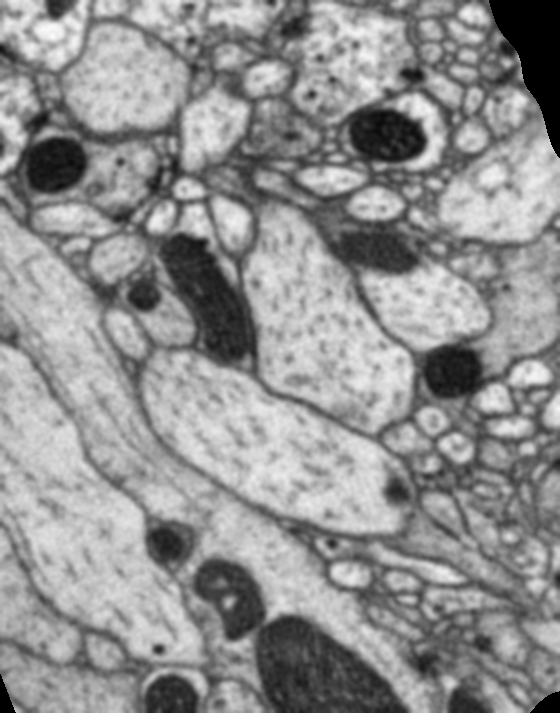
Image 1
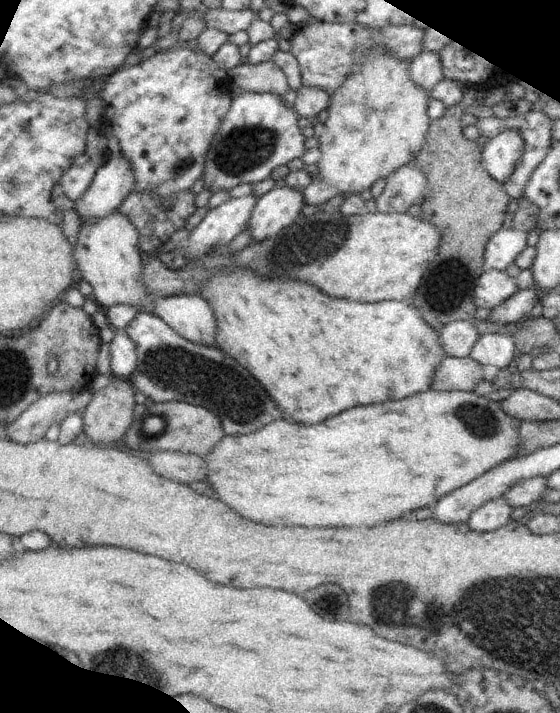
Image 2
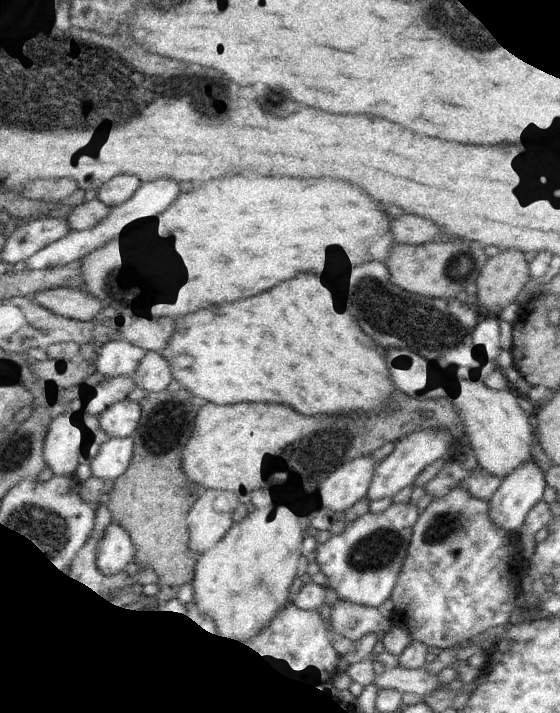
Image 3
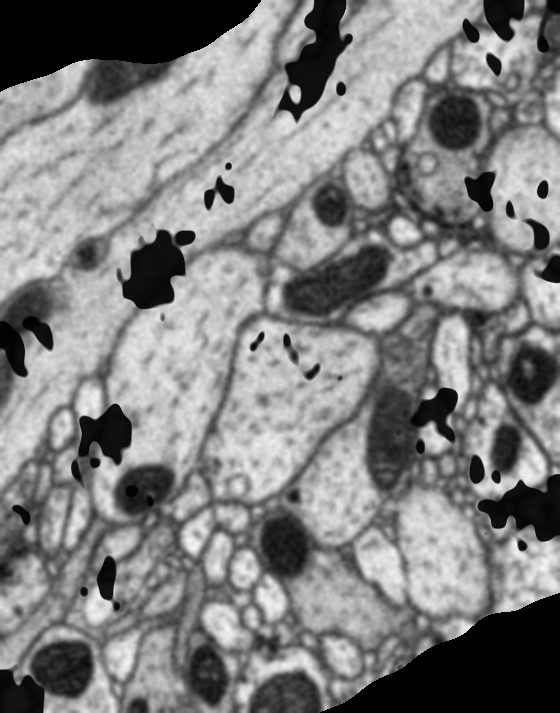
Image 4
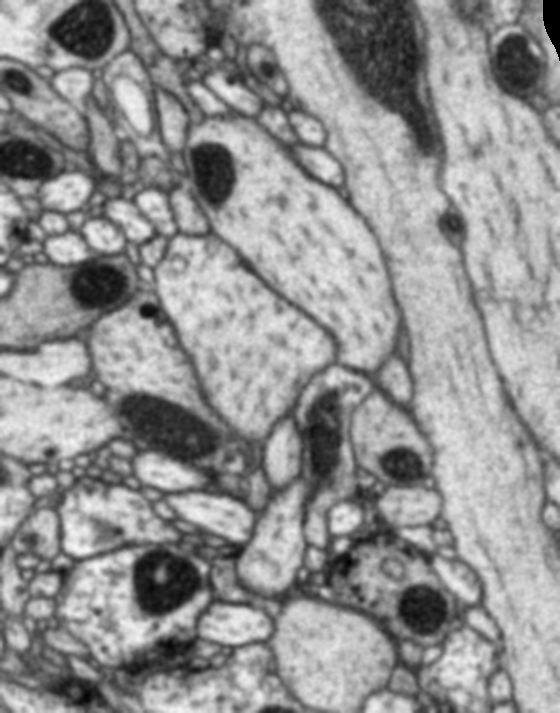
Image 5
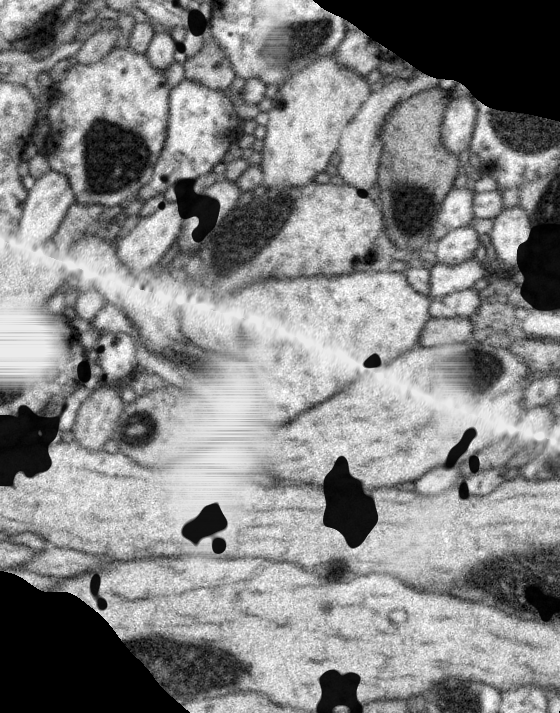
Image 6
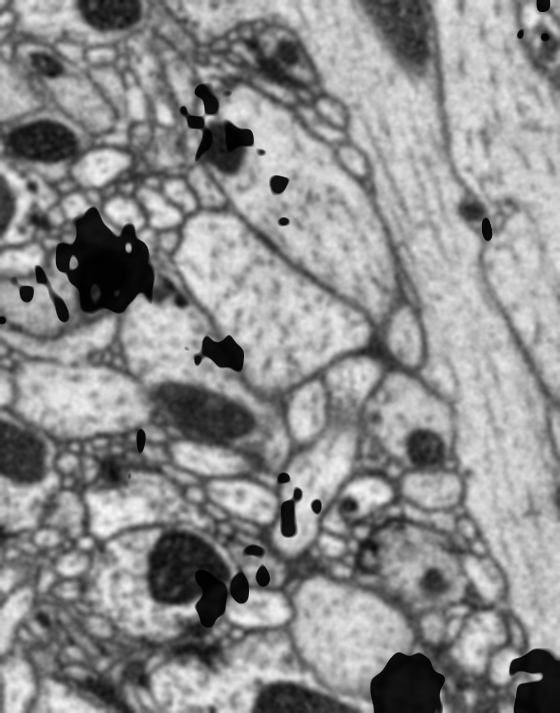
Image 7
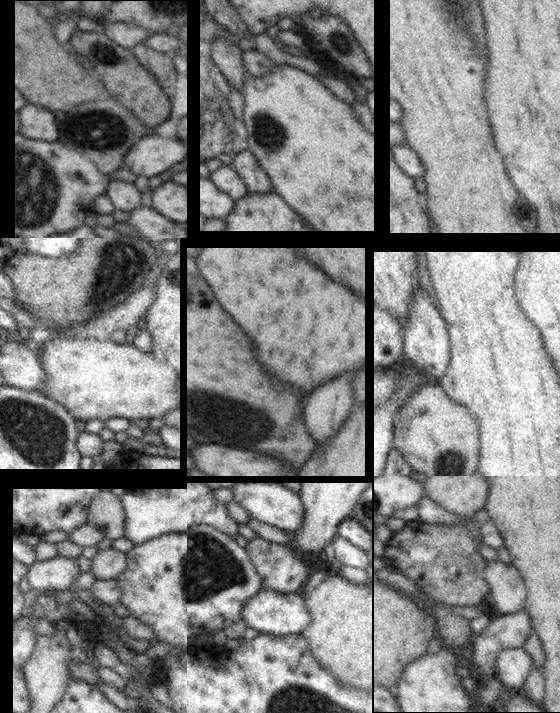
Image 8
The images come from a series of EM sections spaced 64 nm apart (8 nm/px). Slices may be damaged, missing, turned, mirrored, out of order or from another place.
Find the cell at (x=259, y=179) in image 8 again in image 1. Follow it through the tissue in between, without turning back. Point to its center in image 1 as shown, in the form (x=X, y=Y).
(x=403, y=438)

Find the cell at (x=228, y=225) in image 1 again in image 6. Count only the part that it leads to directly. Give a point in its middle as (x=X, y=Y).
(x=211, y=326)

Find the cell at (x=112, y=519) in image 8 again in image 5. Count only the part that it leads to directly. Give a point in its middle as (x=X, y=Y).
(x=40, y=533)

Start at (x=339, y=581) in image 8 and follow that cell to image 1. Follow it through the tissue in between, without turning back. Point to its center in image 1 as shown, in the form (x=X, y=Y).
(x=126, y=81)

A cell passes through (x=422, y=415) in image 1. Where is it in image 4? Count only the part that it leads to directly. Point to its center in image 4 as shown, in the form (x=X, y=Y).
(x=235, y=517)

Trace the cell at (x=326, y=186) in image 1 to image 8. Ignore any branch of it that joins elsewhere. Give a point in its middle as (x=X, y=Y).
(x=271, y=503)

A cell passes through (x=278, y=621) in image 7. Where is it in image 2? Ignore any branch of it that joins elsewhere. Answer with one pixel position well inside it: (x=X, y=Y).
(x=111, y=182)

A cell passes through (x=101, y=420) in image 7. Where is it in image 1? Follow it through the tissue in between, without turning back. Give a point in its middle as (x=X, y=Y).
(x=507, y=193)

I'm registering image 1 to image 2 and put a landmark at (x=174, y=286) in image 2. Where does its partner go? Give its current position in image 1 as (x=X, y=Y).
(x=244, y=199)

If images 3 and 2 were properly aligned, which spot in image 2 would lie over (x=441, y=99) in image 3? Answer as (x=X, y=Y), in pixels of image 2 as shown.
(x=162, y=598)

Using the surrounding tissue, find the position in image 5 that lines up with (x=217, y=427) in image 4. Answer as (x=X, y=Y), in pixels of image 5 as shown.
(x=241, y=270)

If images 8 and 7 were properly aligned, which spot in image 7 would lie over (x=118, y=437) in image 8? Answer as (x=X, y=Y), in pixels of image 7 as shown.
(x=103, y=455)

